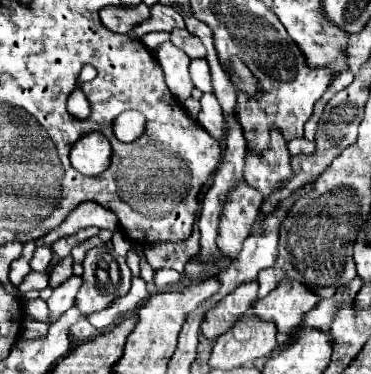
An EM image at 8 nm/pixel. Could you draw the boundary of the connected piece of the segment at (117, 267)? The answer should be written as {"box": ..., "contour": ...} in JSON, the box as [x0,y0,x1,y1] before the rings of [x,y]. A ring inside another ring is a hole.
{"box":[75,245,131,317],"contour":[[[101,245],[101,247],[95,247],[87,253],[85,261],[83,261],[83,285],[79,289],[79,295],[75,299],[75,305],[79,309],[79,313],[83,317],[89,317],[91,313],[95,311],[103,311],[107,309],[117,297],[123,297],[127,295],[129,287],[131,287],[131,271],[127,267],[127,261],[125,257],[117,255],[113,247],[109,245]]]}

